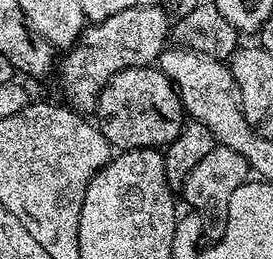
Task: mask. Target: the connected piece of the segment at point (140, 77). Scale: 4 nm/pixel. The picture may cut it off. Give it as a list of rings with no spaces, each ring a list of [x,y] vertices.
[[[154,66],[116,72],[98,97],[96,125],[115,151],[165,148],[184,125],[184,111],[178,90],[164,71]]]

